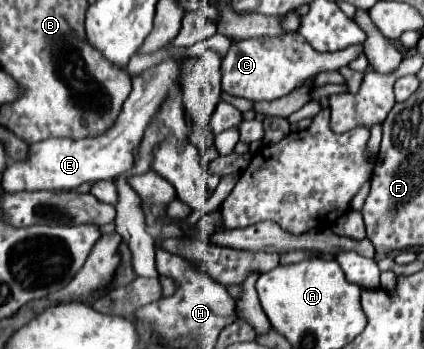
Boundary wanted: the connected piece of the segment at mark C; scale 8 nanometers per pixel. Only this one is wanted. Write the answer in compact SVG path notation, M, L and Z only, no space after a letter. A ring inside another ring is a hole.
M298 33L242 39L234 43L222 59L222 91L248 101L274 101L288 95L322 71L334 71L348 65L354 57L358 57L358 53L362 53L362 45L352 45L350 49L338 53L314 53L314 49L310 49L310 45L306 45Z

